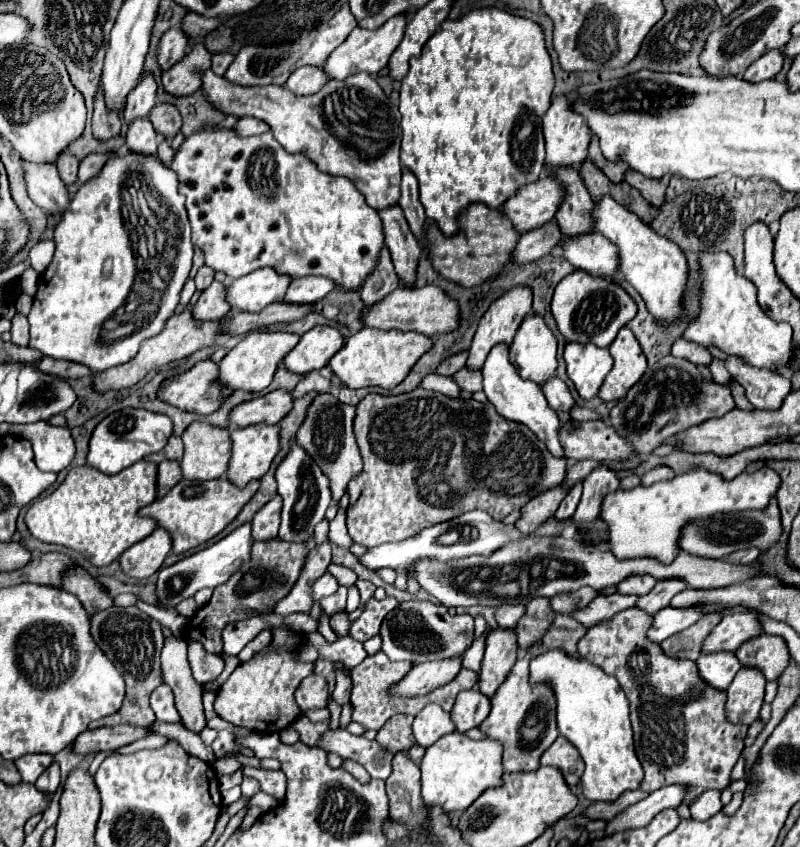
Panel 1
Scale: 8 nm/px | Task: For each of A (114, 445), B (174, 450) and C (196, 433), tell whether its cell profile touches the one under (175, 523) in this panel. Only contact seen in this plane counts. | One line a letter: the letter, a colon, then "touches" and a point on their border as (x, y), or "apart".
A: apart
B: apart
C: touches (202, 480)

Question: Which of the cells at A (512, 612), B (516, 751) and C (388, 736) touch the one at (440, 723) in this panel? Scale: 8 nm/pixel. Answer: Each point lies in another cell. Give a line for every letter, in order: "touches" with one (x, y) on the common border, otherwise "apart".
A: apart
B: apart
C: touches (412, 730)

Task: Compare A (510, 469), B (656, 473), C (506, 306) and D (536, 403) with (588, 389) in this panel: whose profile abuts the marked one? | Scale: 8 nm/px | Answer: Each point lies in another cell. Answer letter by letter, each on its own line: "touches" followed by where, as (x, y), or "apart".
A: apart
B: apart
C: apart
D: apart

